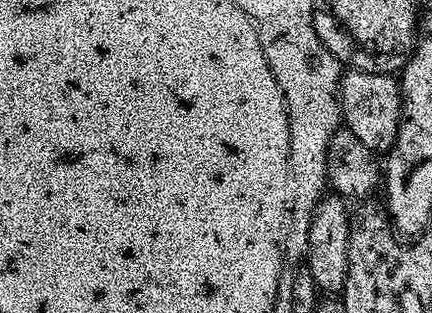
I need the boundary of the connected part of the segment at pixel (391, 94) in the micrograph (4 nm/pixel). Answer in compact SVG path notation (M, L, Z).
M351 70L339 79L339 112L342 125L365 148L386 152L397 140L397 128L401 116L403 97L399 95L399 79L393 73L374 74L371 70Z

